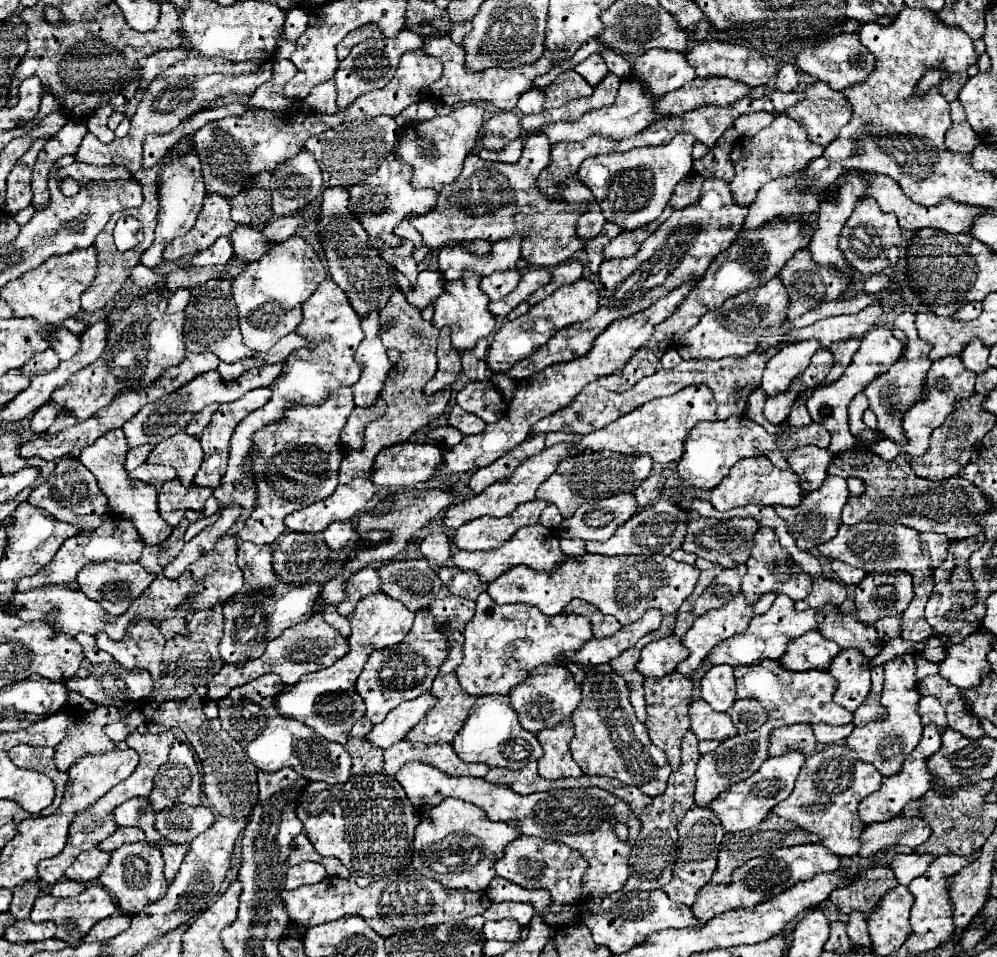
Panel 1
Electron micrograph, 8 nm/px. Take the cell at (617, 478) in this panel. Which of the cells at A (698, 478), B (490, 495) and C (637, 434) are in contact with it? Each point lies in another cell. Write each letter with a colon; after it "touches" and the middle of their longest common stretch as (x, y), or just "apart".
A: apart
B: touches (548, 476)
C: touches (618, 453)

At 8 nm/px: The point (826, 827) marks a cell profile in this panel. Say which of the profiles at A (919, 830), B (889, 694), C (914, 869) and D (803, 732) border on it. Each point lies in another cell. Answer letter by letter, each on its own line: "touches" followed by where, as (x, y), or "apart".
A: touches (859, 839)
B: touches (862, 759)
C: apart
D: touches (814, 752)

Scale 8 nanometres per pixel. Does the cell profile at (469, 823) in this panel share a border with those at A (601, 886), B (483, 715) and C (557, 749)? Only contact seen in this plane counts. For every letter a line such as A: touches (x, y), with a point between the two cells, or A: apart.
A: touches (478, 807)
B: apart
C: apart

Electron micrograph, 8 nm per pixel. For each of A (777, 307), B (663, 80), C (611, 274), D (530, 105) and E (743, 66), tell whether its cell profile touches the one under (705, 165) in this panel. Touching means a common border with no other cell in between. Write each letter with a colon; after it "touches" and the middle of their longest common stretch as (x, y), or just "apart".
A: apart
B: apart
C: touches (718, 178)
D: apart
E: apart

